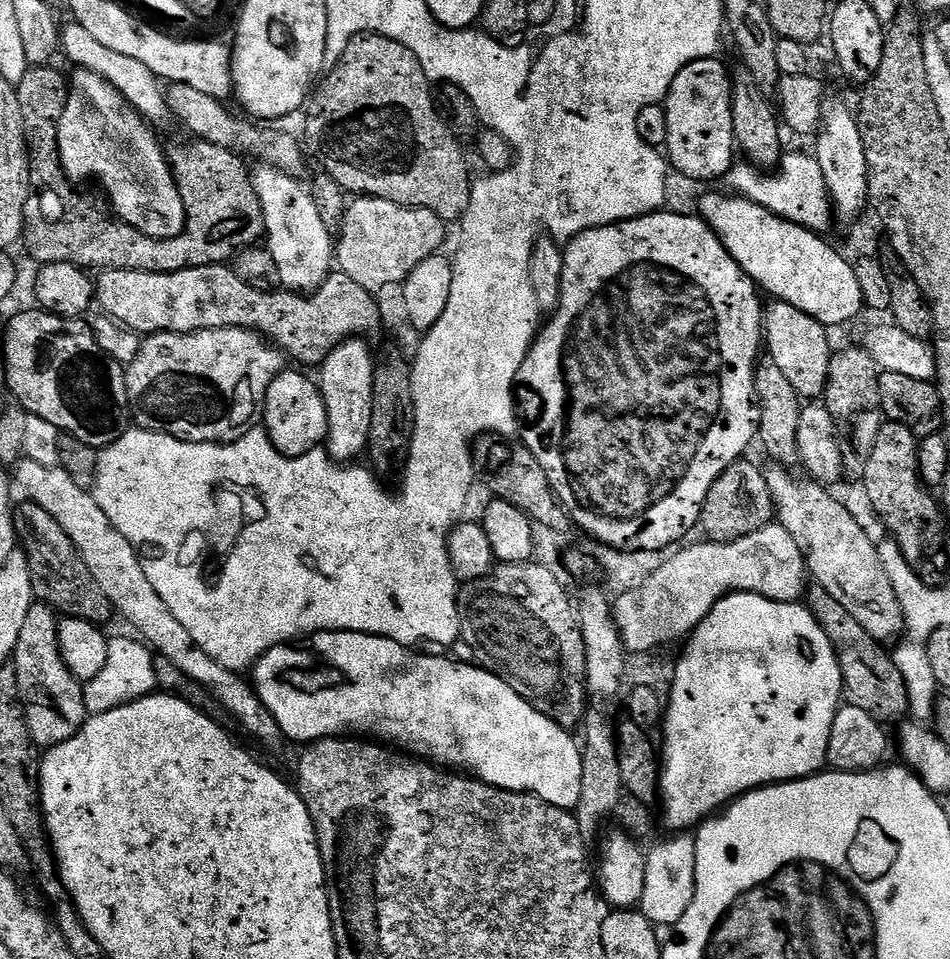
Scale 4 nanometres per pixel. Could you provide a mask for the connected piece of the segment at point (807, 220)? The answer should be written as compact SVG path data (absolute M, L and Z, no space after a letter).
M789 151L778 165L780 176L763 176L761 169L751 162L733 163L732 169L722 178L722 184L729 193L742 196L783 220L801 224L811 232L820 234L828 223L833 223L834 209L828 194L826 178L818 166L815 155L803 156L800 152Z

